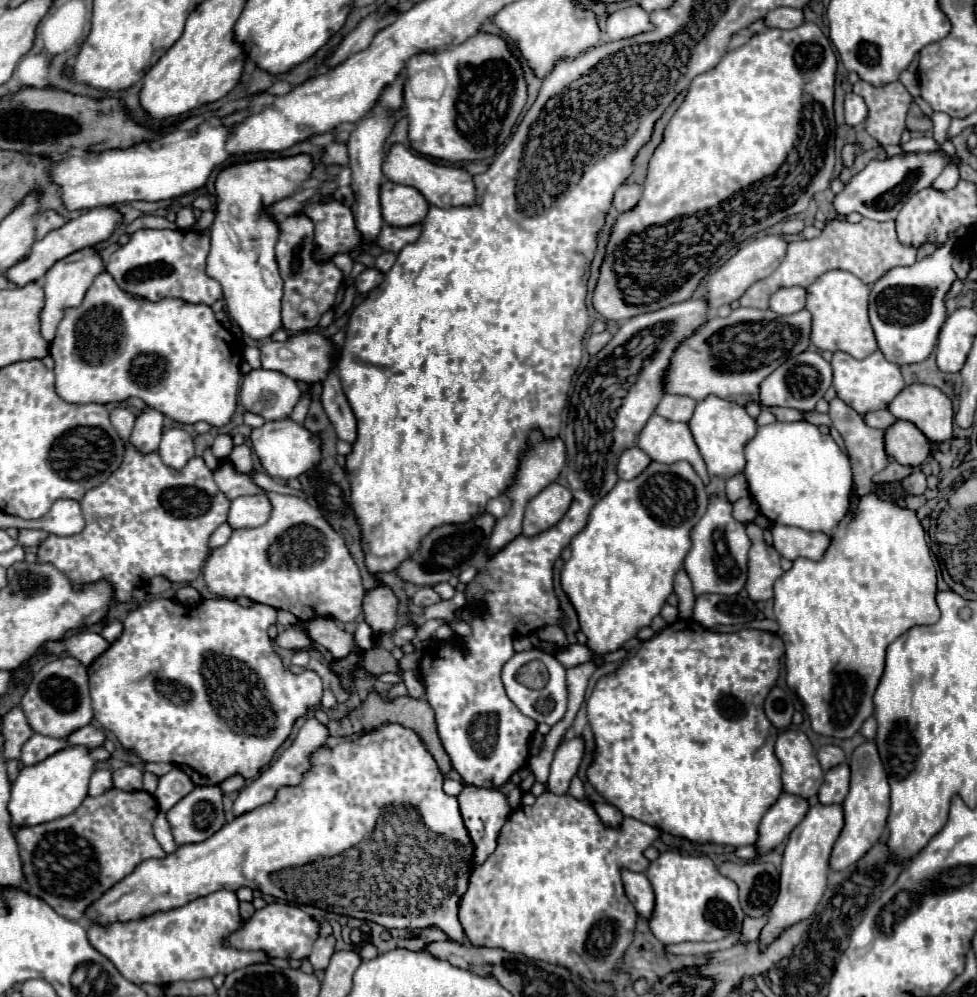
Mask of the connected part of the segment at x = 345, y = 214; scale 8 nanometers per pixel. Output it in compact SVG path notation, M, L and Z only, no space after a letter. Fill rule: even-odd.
M317 196L303 206L303 212L315 222L319 260L329 260L337 252L349 252L359 246L359 232L355 228L353 214L341 202L331 200L323 204L321 196Z

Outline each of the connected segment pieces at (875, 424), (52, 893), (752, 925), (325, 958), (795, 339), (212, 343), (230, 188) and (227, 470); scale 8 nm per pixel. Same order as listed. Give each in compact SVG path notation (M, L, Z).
M877 410L865 416L865 424L871 428L879 428L879 430L887 430L897 422L897 418L889 412L889 410Z
M111 788L101 796L87 796L81 808L65 818L43 822L37 826L19 826L15 832L19 854L23 860L23 874L27 882L27 890L35 896L43 898L57 914L79 920L83 916L83 910L101 896L107 888L111 888L115 882L125 878L133 868L147 860L147 858L163 858L165 852L155 840L151 828L153 820L157 816L159 808L151 794L145 790L139 792L125 792L119 788Z
M761 916L761 918L745 918L743 920L743 928L741 928L741 938L739 938L739 942L741 944L749 944L749 942L755 942L757 940L757 936L759 936L759 932L761 932L761 928L765 926L765 916Z
M327 936L327 938L317 938L313 944L313 950L309 954L309 962L315 970L325 970L329 964L331 954L335 952L335 938Z
M737 308L727 318L711 318L705 328L699 328L677 352L673 354L673 364L667 372L665 392L683 394L693 400L703 400L709 394L715 394L725 400L733 400L745 406L751 398L759 396L759 382L769 376L775 368L779 368L789 356L797 356L807 350L811 336L811 314L807 308L783 316L773 310L757 310L757 308Z
M103 272L103 274L99 274L95 278L95 282L87 290L81 306L65 310L65 316L63 316L59 328L57 328L57 334L55 334L53 342L49 344L49 354L55 360L55 378L57 378L55 392L65 402L77 402L77 404L97 402L97 404L107 404L107 402L125 402L129 398L141 398L147 406L159 410L163 416L175 420L175 422L195 424L199 420L205 420L205 422L209 422L213 426L225 426L231 420L231 416L235 414L235 408L237 408L237 396L239 396L239 386L241 386L239 364L243 362L243 352L241 352L237 340L215 320L213 310L209 306L205 306L205 304L191 304L191 302L185 302L181 298L169 298L169 300L159 300L159 302L141 300L139 296L133 296L133 294L121 290L107 272Z
M295 154L287 158L263 158L237 162L221 170L215 178L215 220L211 224L211 250L207 256L207 274L223 286L223 298L229 314L243 334L265 340L281 328L281 296L283 280L277 268L275 244L279 226L267 210L299 190L313 172L311 154Z
M221 462L219 468L215 470L215 482L219 484L219 488L227 496L233 496L233 486L243 486L243 492L245 492L245 486L247 486L245 494L259 494L259 492L263 492L245 474L239 474L231 464L225 464L225 462Z

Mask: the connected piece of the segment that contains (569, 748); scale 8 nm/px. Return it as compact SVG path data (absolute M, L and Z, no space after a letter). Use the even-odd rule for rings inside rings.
M577 736L569 742L561 742L555 750L549 772L549 790L553 794L567 794L571 778L577 774L577 768L583 758L583 740Z

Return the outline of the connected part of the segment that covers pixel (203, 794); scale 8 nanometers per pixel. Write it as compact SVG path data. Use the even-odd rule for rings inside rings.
M197 786L167 812L177 846L203 842L225 824L221 796L219 786Z

